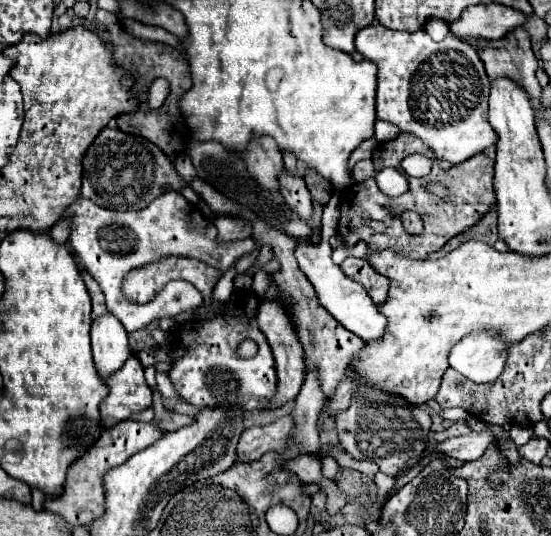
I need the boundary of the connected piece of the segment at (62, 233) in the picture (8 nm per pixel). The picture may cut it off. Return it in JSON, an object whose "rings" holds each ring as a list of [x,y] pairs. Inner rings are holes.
{"rings":[[[65,219],[57,221],[53,225],[53,231],[49,231],[49,237],[57,243],[57,245],[63,245],[67,243],[67,237],[69,237],[69,227],[65,227]]]}

